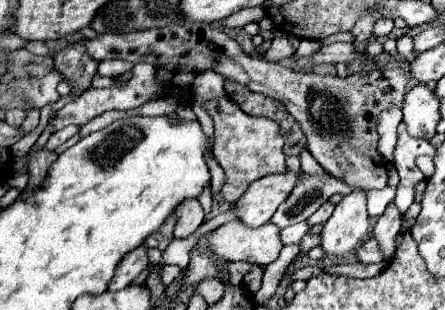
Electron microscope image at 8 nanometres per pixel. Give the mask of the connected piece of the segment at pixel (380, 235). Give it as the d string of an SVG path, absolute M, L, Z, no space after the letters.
M390 202L388 208L386 208L386 212L378 218L378 222L376 222L374 230L372 230L374 238L378 240L378 244L382 244L382 256L386 256L386 260L396 250L394 240L396 240L396 236L400 232L400 218L402 218L402 214L394 206L394 202Z

